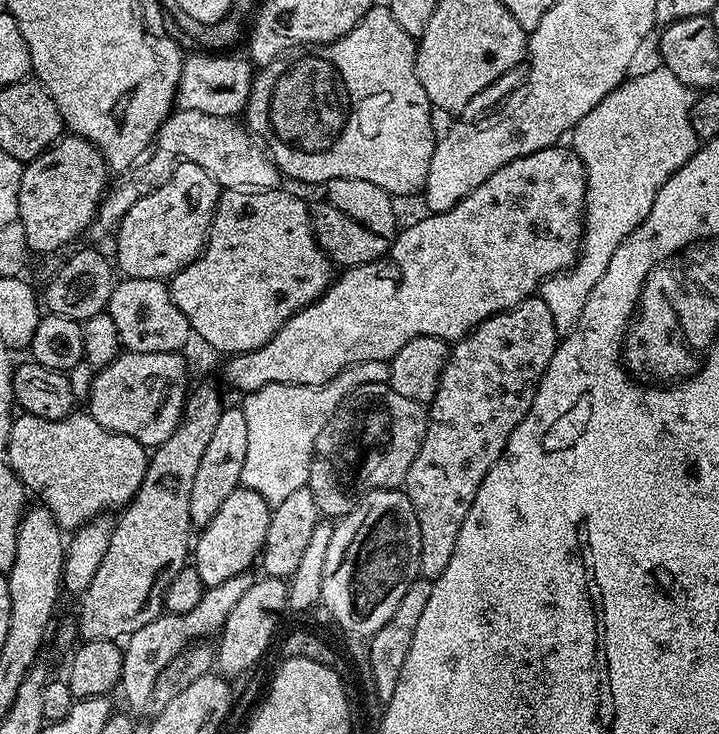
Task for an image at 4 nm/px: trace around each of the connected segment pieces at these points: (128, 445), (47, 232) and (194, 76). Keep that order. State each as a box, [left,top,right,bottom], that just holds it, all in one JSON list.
[[6,414,149,530],[18,134,110,253],[176,54,254,118]]

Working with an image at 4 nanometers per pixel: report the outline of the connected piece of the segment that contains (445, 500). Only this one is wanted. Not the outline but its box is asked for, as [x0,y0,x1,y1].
[402,294,558,578]

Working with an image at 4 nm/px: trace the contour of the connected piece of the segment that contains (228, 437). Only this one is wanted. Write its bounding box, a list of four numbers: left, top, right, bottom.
[190,407,246,530]

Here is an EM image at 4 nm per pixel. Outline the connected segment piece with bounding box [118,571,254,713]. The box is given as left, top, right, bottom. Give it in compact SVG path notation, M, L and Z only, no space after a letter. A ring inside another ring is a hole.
M251 571L238 574L234 578L226 578L226 582L222 582L218 586L205 588L202 602L198 602L198 606L194 606L194 610L190 610L186 614L174 614L173 612L161 614L156 620L127 637L122 648L124 665L118 688L119 691L124 691L124 696L128 699L129 704L127 707L133 713L140 712L144 707L152 704L154 682L158 678L158 674L162 674L162 666L166 666L166 662L170 662L170 658L177 656L186 645L201 638L215 637L219 633L220 629L224 627L226 618L230 618L230 610L234 610L234 605L242 599L242 594L246 594L246 590L250 590L253 579Z

